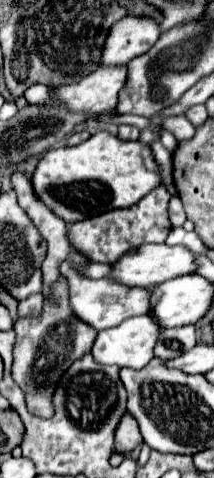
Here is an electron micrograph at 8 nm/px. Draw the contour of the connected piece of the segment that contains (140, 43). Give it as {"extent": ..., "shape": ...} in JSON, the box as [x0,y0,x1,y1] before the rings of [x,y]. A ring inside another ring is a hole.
{"extent":[100,16,160,66],"shape":[[[126,16],[120,22],[116,22],[116,26],[112,26],[112,30],[108,32],[108,42],[104,42],[104,54],[100,62],[102,66],[126,66],[132,58],[148,52],[158,38],[160,38],[160,28],[154,20]]]}

